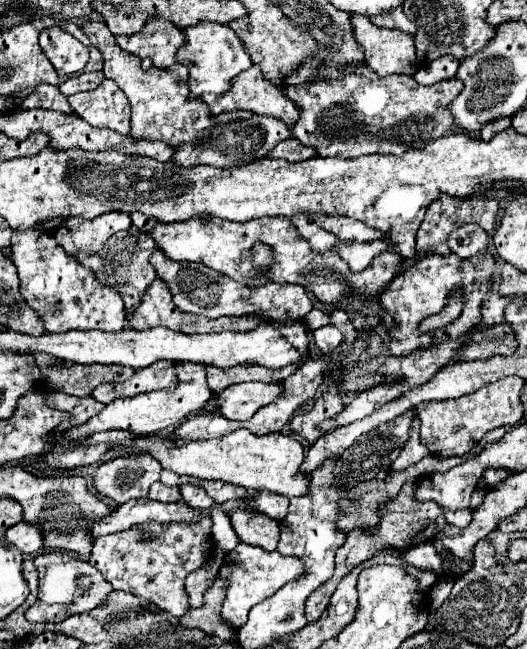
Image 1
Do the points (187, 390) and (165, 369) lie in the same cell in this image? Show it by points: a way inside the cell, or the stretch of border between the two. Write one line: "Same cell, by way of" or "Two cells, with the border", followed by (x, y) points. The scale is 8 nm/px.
Two cells, with the border (106, 405), (117, 398), (134, 398), (137, 394), (149, 392), (175, 391), (178, 386), (175, 364)

